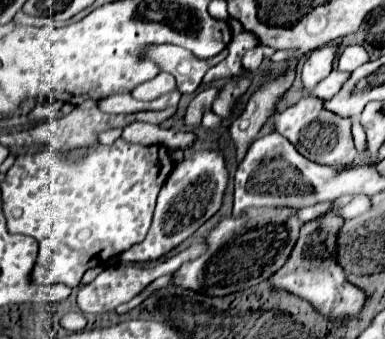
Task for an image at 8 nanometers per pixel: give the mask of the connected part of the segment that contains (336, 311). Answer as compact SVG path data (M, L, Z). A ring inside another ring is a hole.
M336 199L334 209L322 217L316 217L312 221L306 221L300 227L300 235L296 239L296 245L284 263L268 281L272 289L284 289L300 299L306 299L322 317L326 319L342 319L350 321L360 315L366 303L366 293L358 285L350 283L346 279L344 267L338 263L338 233L344 225L344 217L338 213L342 203Z

